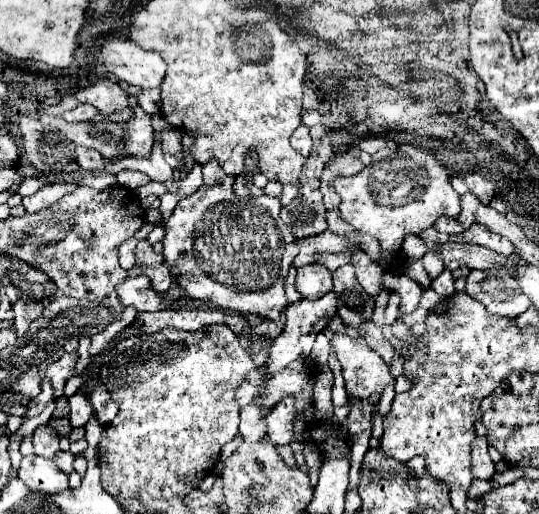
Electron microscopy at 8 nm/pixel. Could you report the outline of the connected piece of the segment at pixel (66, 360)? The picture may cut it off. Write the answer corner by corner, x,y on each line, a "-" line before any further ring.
65,353
59,361
51,363
49,369
43,373
43,377
49,377
51,379
51,385
55,389
55,397
61,397
61,391
65,387
65,383
71,379
73,375
73,369
75,369
75,363
77,363
77,357
75,353

